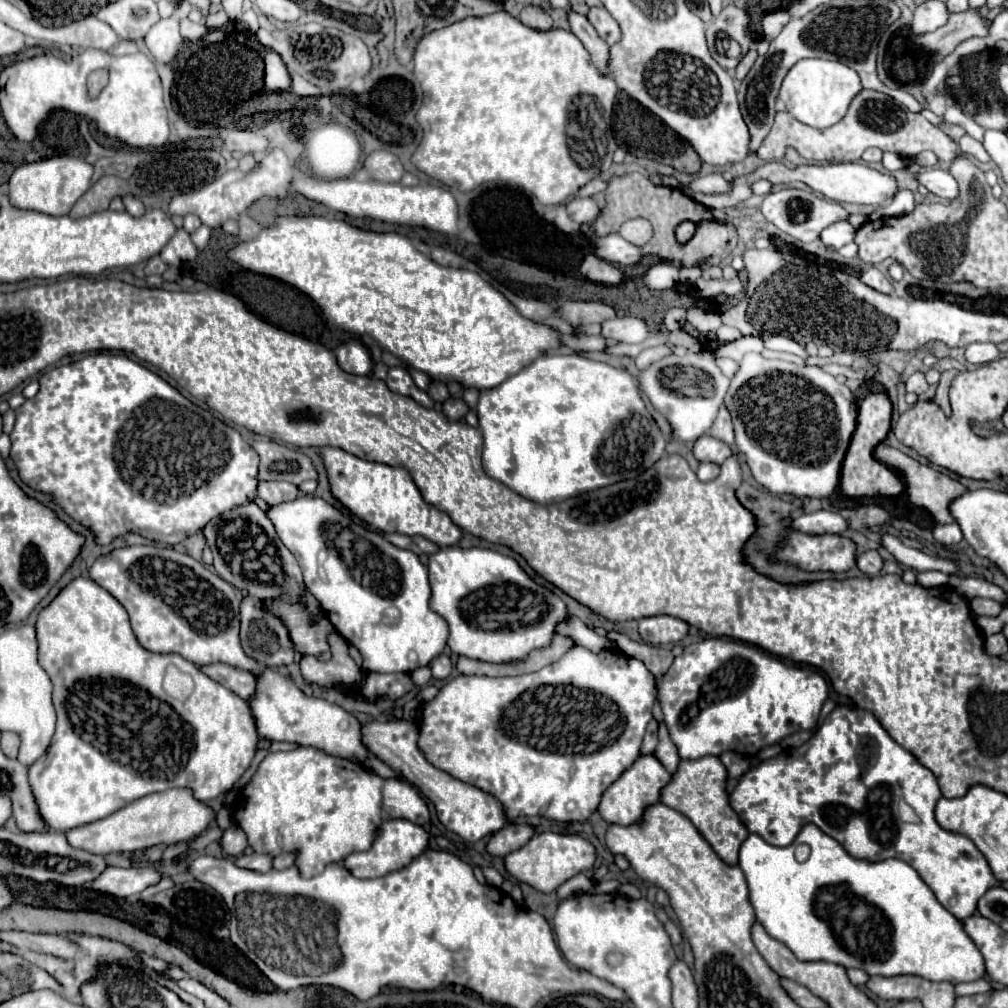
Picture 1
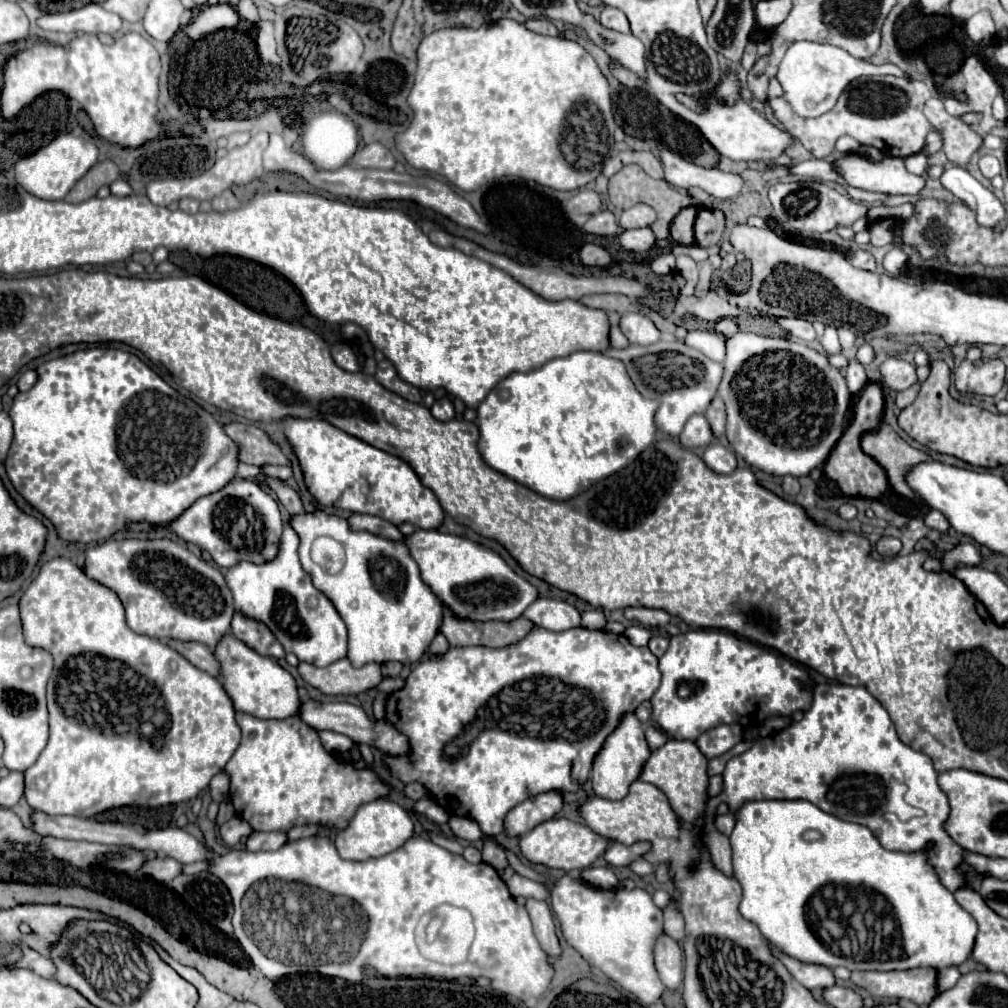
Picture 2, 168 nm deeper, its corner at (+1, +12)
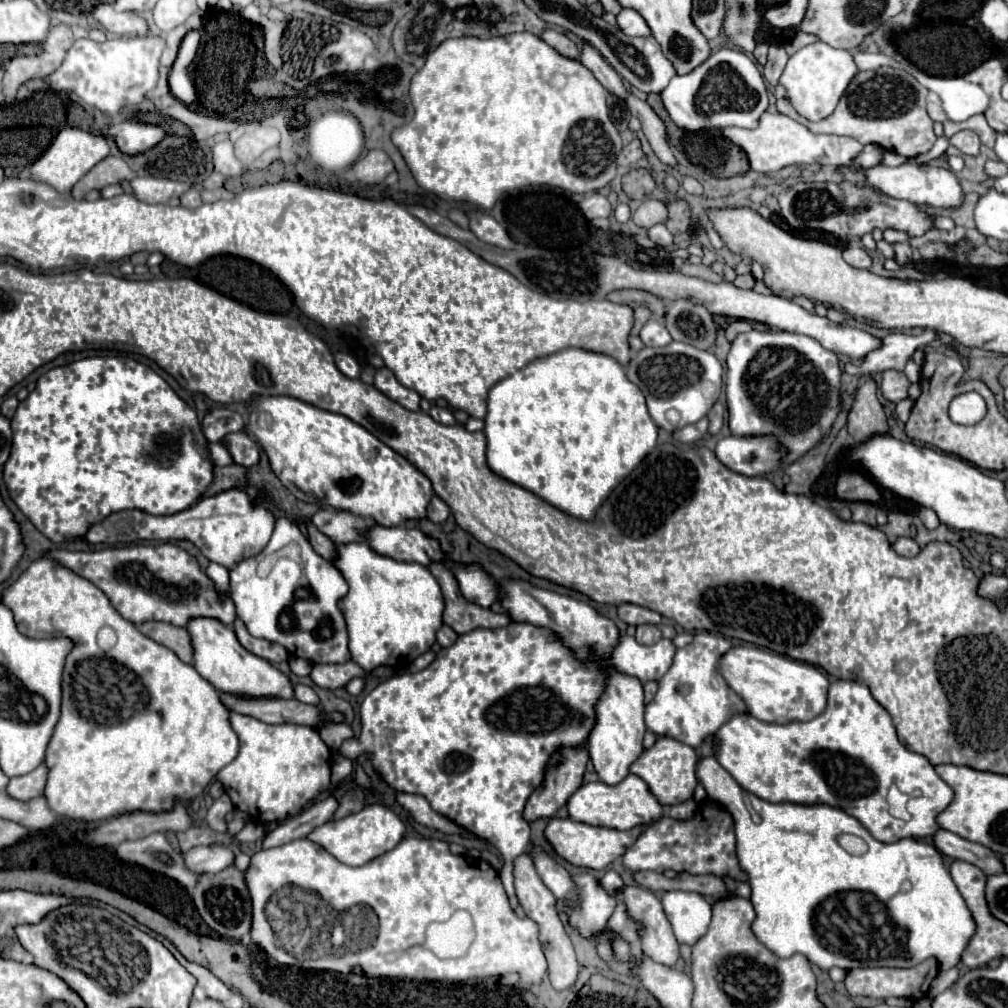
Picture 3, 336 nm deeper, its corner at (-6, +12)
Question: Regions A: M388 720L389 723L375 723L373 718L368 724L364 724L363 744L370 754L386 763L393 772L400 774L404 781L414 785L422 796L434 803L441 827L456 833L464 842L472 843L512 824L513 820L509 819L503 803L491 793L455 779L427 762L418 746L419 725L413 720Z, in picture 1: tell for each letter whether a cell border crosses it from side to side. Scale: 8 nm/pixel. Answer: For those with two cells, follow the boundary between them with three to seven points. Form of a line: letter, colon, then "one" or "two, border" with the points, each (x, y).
A: one

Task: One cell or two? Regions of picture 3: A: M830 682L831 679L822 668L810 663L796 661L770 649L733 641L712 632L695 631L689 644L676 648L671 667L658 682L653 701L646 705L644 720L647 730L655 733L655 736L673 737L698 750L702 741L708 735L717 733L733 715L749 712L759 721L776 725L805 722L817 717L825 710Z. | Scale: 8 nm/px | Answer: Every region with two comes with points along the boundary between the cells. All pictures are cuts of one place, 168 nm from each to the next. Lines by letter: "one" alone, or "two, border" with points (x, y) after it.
A: two, border (737, 642), (720, 659), (719, 671), (724, 676), (726, 682), (744, 701), (748, 711)

